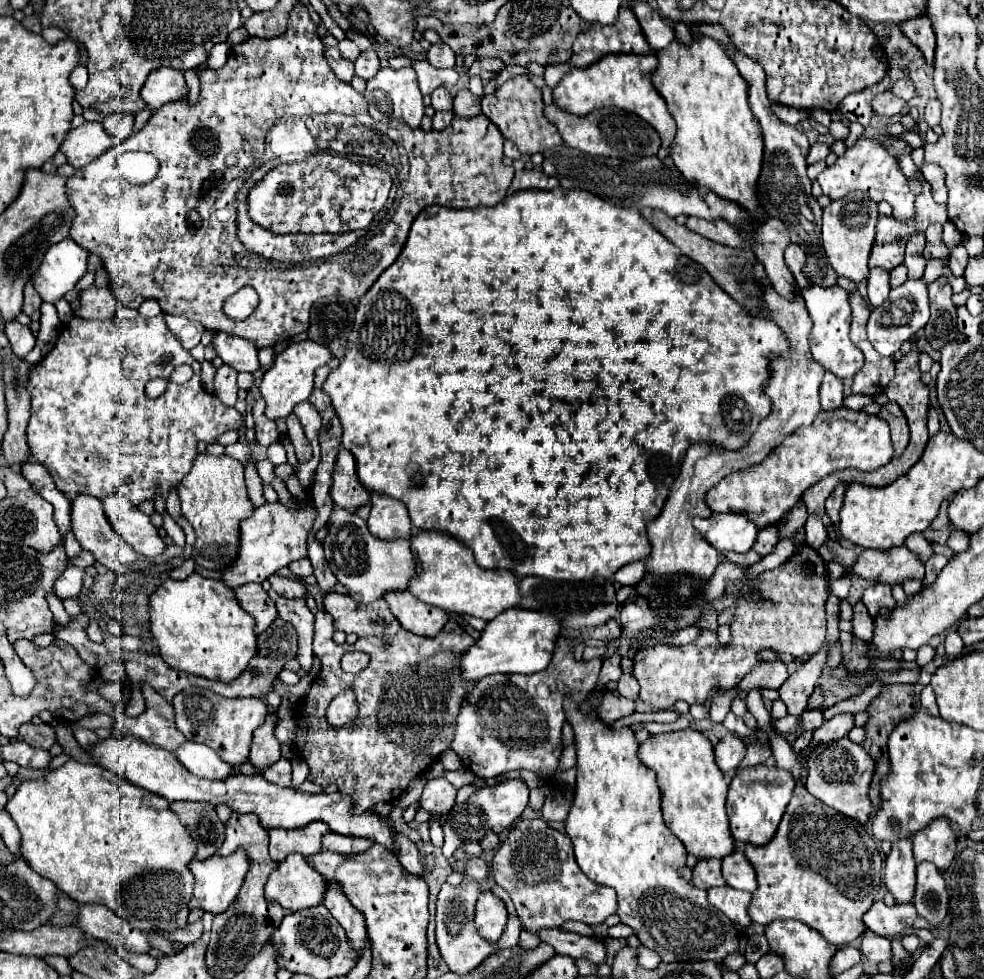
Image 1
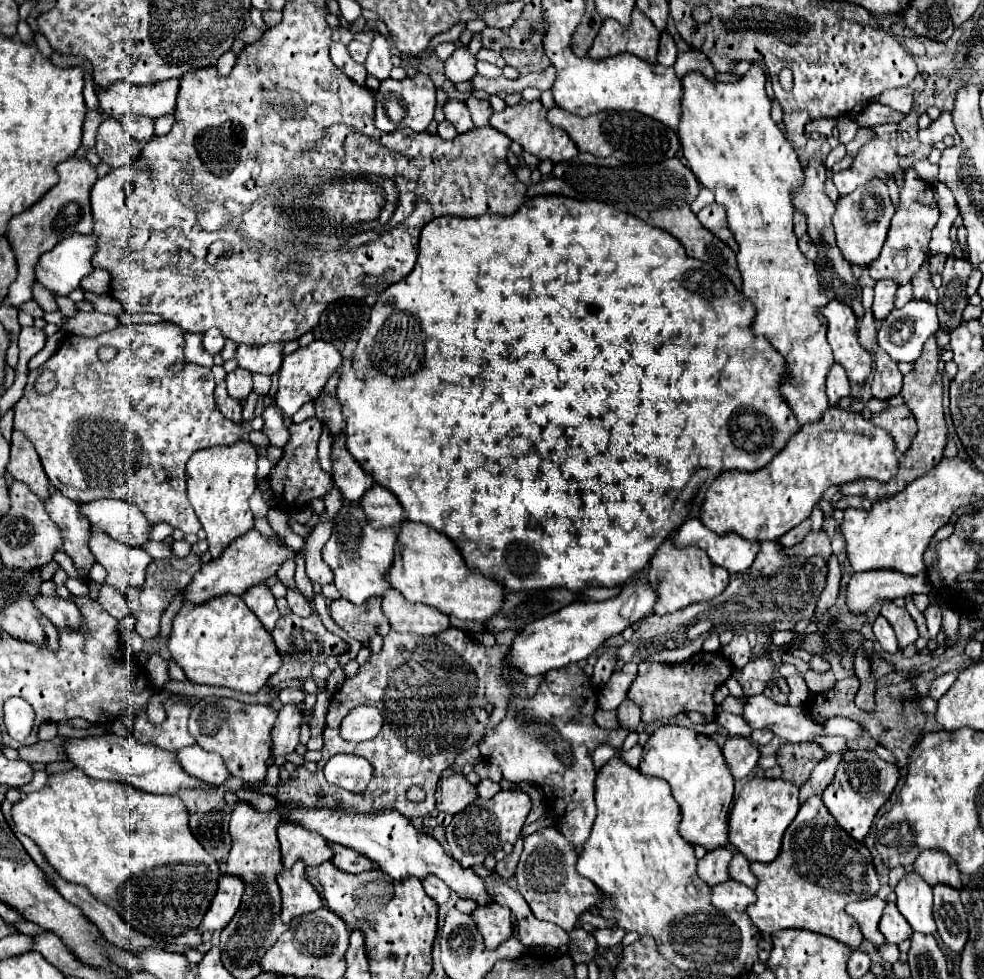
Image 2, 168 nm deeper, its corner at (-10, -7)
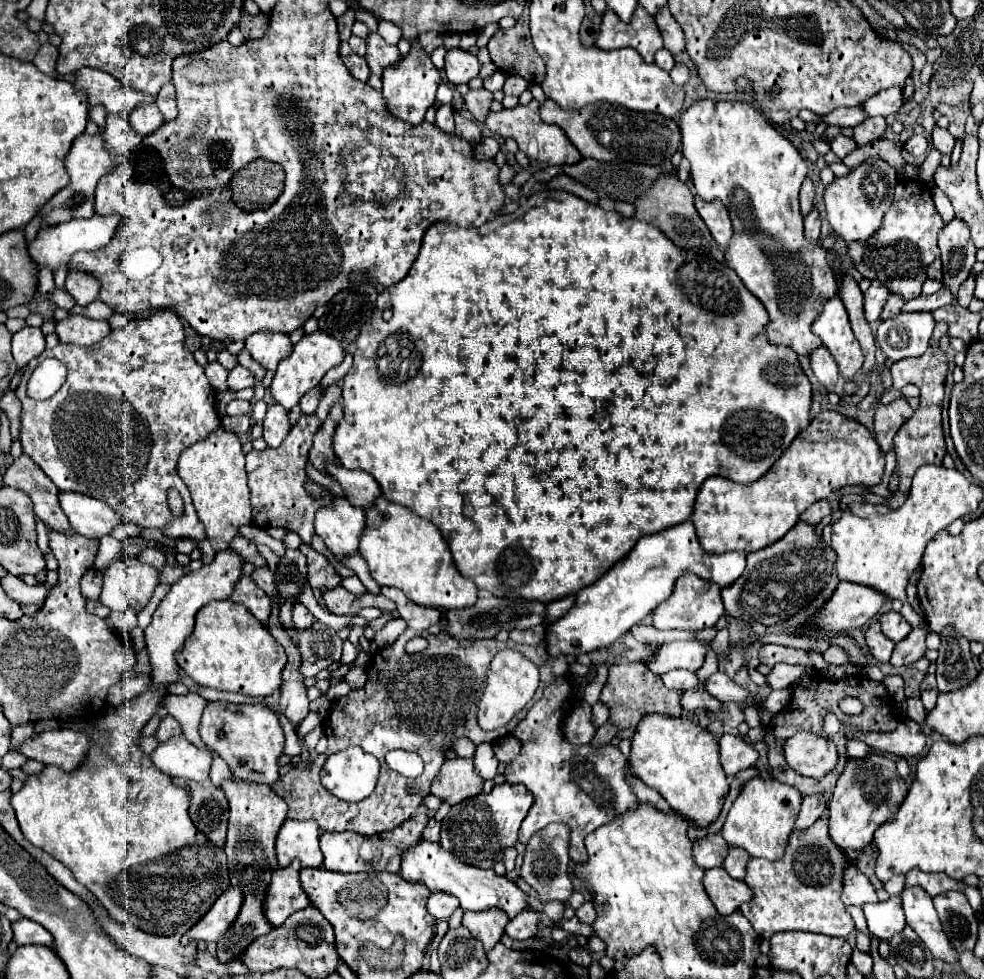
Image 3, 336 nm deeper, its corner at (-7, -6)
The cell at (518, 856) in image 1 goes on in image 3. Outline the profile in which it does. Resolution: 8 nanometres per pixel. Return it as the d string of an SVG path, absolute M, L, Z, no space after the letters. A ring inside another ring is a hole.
M549 824L529 838L523 854L521 878L537 892L541 904L559 900L567 906L571 894L575 892L569 876L569 862L569 828L565 824Z

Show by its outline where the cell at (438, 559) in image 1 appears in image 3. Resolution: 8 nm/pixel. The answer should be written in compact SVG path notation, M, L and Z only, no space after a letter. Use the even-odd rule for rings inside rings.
M385 498L367 508L367 532L361 536L359 554L367 560L369 572L379 586L399 588L419 606L459 610L477 600L477 586L459 574L449 546L435 524Z

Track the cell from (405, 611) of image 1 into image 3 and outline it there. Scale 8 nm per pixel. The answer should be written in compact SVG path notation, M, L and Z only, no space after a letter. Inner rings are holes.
M381 588L381 594L391 598L391 600L395 600L399 618L403 618L407 622L407 626L411 630L415 630L417 634L429 630L431 626L437 626L439 620L441 620L441 612L439 610L425 608L425 606L419 606L419 604L411 602L399 588Z

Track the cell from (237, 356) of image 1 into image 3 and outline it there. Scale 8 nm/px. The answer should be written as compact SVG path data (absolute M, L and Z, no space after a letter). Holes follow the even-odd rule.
M255 332L255 336L245 340L245 350L251 358L271 372L275 372L277 364L291 354L291 348L289 334L283 332Z

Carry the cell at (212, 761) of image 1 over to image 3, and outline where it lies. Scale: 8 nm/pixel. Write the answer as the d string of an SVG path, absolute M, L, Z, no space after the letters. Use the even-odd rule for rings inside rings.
M185 736L171 738L159 744L151 754L153 764L169 774L171 778L185 778L185 780L207 780L213 756L207 750L193 746Z

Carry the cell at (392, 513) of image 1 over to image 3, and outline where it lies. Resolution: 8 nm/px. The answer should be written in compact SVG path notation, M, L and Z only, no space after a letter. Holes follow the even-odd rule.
M329 464L327 470L343 486L345 498L349 500L349 504L353 504L353 508L369 508L383 494L379 492L379 484L375 484L375 478L363 470L347 470L333 464Z

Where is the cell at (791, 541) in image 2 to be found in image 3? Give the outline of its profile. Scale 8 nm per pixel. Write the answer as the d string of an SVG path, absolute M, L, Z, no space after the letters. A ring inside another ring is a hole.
M819 500L819 502L815 502L815 504L811 504L803 514L801 514L801 518L799 518L799 522L805 522L805 524L819 524L821 522L821 518L825 518L825 516L829 516L831 514L831 506L827 504L827 500Z

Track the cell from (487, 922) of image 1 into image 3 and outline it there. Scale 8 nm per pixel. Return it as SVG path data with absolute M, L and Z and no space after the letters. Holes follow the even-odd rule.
M485 910L485 912L465 912L463 926L469 928L473 936L483 942L483 948L489 952L505 934L505 926L509 916L501 910Z

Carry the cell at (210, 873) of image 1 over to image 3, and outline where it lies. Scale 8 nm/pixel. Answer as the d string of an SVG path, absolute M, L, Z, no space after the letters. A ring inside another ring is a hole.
M229 886L227 892L223 892L223 896L219 896L219 900L211 906L211 910L207 912L207 916L203 916L203 920L199 920L187 934L183 934L183 944L187 944L189 940L205 940L205 942L217 942L227 928L233 924L239 908L241 908L243 896L239 892L237 886Z

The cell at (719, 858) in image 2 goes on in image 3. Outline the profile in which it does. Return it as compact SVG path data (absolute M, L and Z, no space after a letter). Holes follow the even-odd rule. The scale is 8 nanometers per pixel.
M707 834L703 840L693 844L695 864L703 870L721 866L727 852L729 852L729 848L727 848L727 842L723 840L721 834Z

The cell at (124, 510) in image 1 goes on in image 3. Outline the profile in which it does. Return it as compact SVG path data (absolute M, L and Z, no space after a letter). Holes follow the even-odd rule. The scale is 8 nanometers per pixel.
M61 492L59 504L69 518L71 528L85 536L85 538L97 538L101 540L103 536L109 536L115 526L119 526L123 520L107 508L101 500L95 500L91 496L81 496L75 492Z

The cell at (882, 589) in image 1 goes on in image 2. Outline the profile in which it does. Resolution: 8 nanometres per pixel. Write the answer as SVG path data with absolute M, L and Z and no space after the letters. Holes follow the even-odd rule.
M886 601L886 603L882 605L880 615L894 627L900 647L910 645L910 643L914 643L914 641L920 637L920 635L918 635L918 629L916 629L916 623L914 623L914 619L910 617L910 613L908 613L906 609L900 609L900 607L896 607L894 603L888 603L888 601Z

